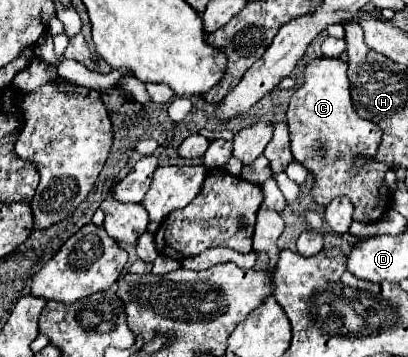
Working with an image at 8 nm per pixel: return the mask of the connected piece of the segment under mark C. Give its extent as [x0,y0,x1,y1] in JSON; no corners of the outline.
[288,57,392,223]

